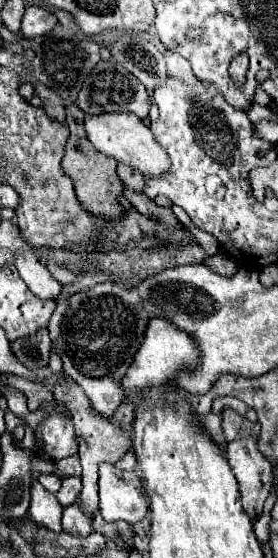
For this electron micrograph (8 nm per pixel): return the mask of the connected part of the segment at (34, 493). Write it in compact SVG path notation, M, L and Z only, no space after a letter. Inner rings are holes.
M33 479L33 483L31 483L31 507L29 507L31 519L41 523L43 527L51 529L53 533L57 533L59 525L61 525L61 513L63 513L63 507L59 505L57 497L53 493L45 491L45 487L41 487L41 483L37 479Z

